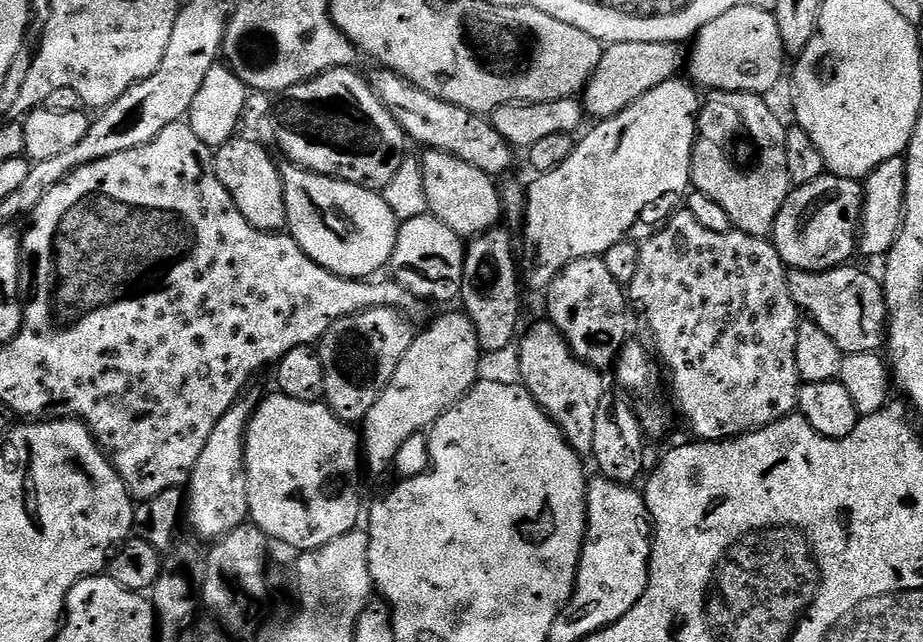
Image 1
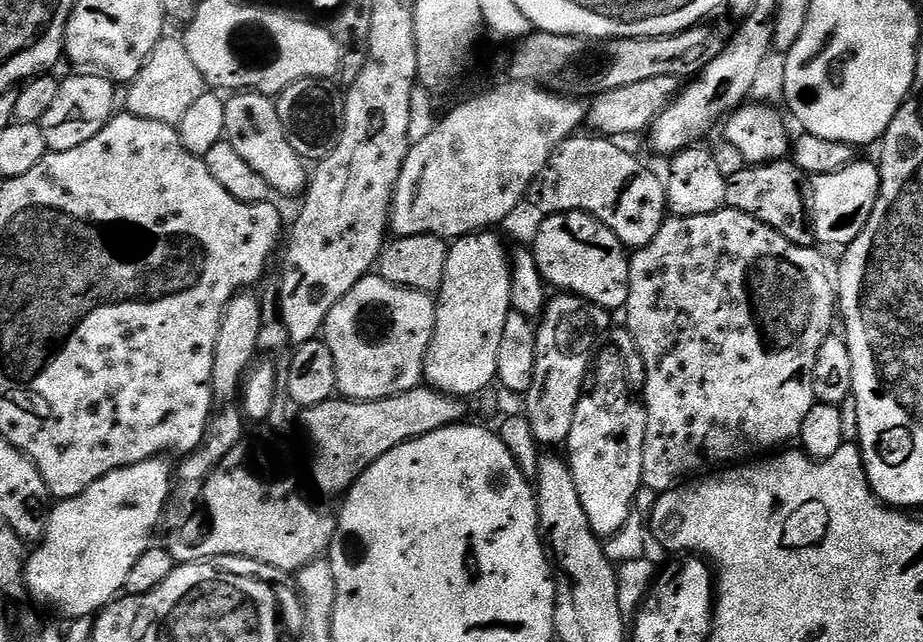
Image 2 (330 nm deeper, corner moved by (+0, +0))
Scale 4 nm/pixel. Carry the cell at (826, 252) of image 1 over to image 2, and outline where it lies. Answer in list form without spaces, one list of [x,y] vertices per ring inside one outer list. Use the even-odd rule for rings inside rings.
[[[791,159],[769,160],[766,164],[755,166],[740,166],[737,172],[729,171],[727,173],[728,181],[726,182],[726,205],[734,210],[742,210],[742,214],[750,214],[758,218],[766,226],[778,230],[782,238],[786,238],[791,244],[797,244],[803,248],[811,248],[816,244],[816,236],[812,233],[812,222],[808,210],[808,201],[806,199],[806,184],[802,179],[802,173]]]

